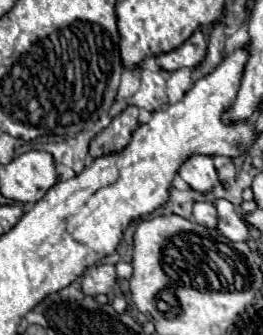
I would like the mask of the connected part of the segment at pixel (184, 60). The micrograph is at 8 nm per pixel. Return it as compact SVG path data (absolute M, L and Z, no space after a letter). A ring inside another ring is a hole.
M197 30L183 46L179 46L173 52L157 56L155 60L157 60L159 68L163 68L167 72L175 72L179 68L197 68L203 62L205 54L207 54L207 42L205 42L203 32Z

